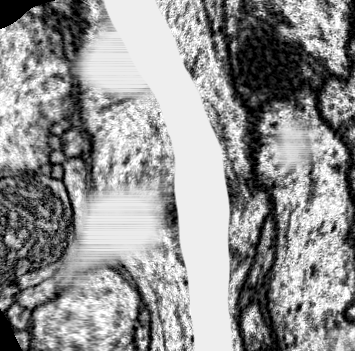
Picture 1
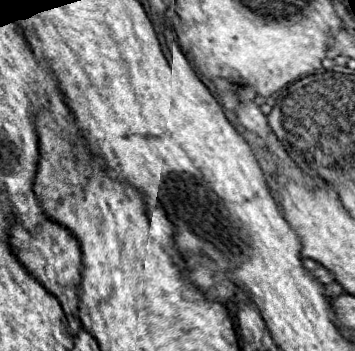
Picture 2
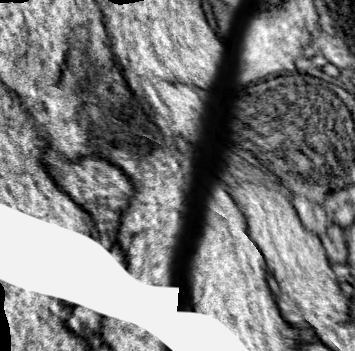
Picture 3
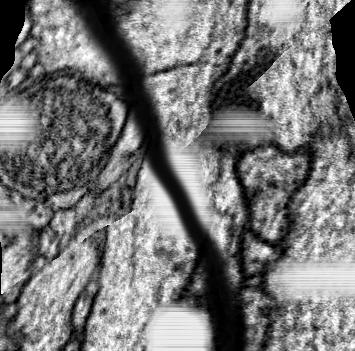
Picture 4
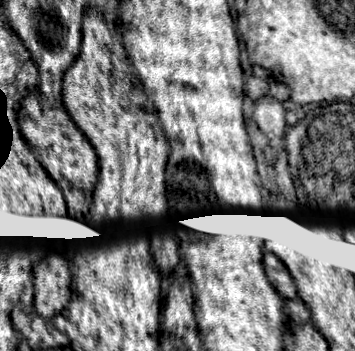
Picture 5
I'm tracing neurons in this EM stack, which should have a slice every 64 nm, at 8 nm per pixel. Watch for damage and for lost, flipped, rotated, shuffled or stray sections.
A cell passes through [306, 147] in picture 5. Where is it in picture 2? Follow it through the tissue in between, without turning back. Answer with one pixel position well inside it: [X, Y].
[329, 116]

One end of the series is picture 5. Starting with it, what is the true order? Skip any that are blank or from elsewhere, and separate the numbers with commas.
5, 2, 3, 1, 4

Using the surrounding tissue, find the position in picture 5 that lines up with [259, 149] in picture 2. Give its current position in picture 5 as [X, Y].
[264, 159]

